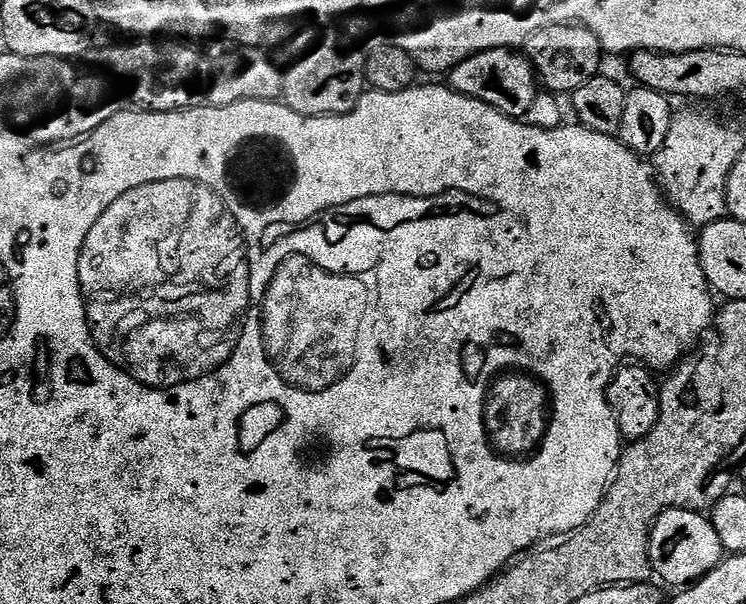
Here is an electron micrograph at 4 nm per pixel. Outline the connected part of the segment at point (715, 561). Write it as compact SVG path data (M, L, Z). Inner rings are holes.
M685 508L666 509L656 520L652 537L648 539L648 557L653 573L668 584L680 584L676 586L695 584L717 568L725 556L718 530L714 530L711 519L703 512L691 512Z

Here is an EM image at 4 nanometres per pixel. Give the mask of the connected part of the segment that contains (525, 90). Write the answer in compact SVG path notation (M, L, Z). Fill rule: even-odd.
M514 48L482 50L482 54L474 54L466 58L466 62L454 66L447 73L446 80L458 94L478 98L486 102L486 106L494 106L494 110L513 118L527 117L530 106L534 106L538 95L535 68L523 51Z

